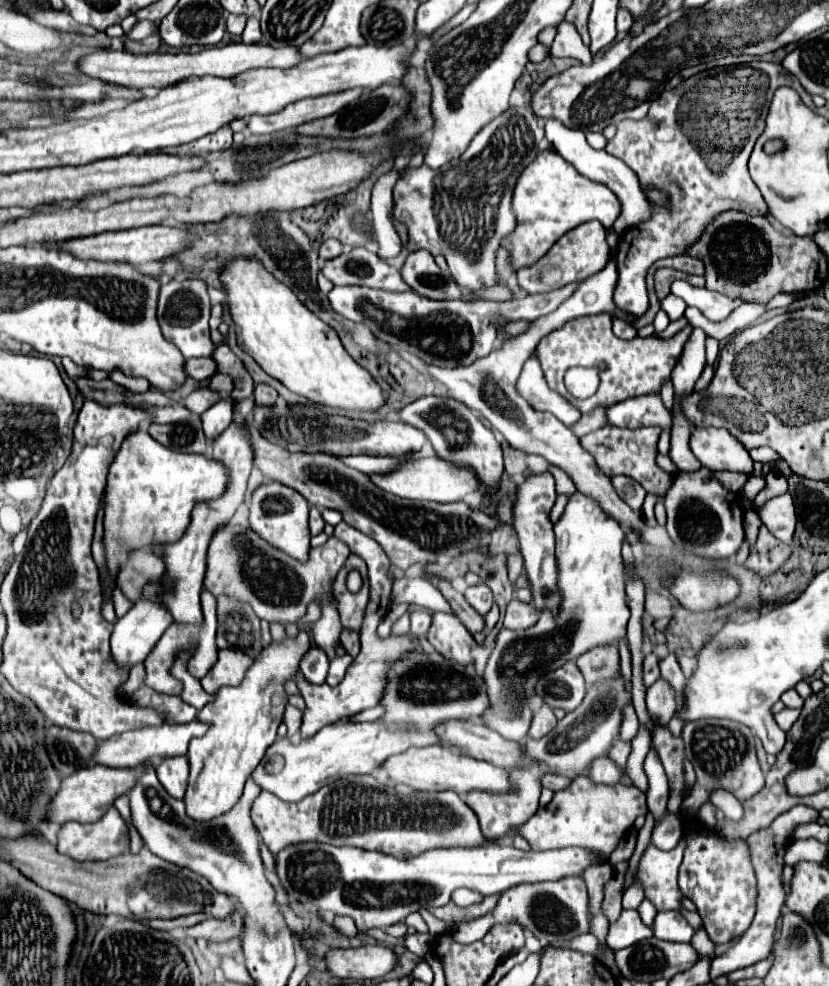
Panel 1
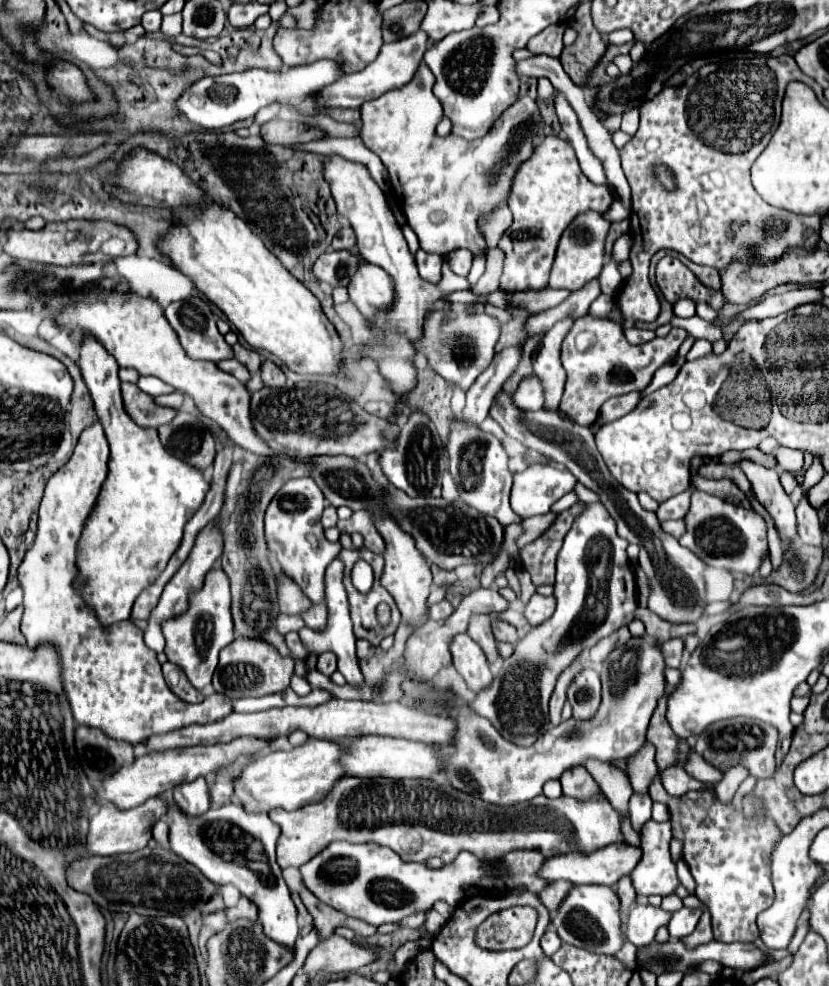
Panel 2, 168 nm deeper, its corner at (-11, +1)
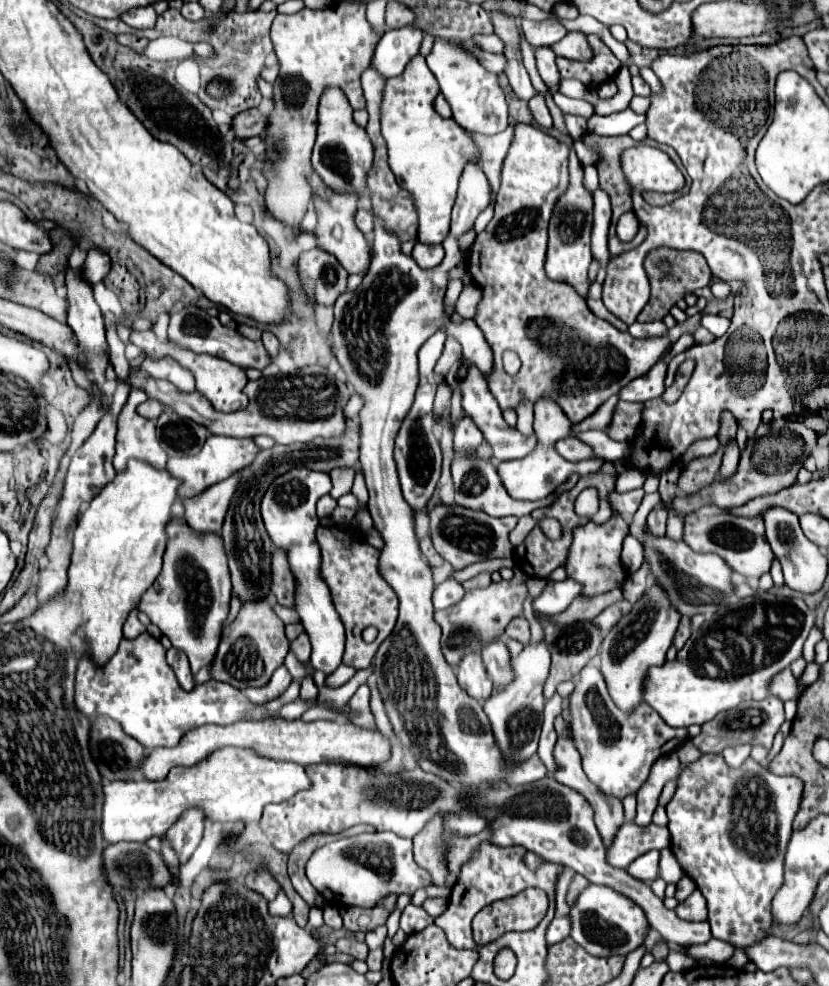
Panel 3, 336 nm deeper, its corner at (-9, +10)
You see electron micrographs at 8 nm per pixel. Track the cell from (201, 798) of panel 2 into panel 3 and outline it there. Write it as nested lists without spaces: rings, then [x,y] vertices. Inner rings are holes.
[[[197,808],[185,812],[169,830],[167,830],[167,840],[171,844],[171,848],[177,852],[179,856],[179,862],[185,864],[191,854],[195,852],[195,848],[199,846],[201,842],[201,836],[203,836],[203,822],[205,822],[205,816],[203,812],[199,812]]]

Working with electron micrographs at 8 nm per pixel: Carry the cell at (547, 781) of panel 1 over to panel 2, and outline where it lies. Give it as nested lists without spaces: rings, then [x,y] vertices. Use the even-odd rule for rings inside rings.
[[[575,767],[567,773],[563,773],[561,785],[563,785],[563,795],[575,797],[575,799],[589,799],[591,795],[601,793],[601,789],[593,781],[593,777],[583,767]]]

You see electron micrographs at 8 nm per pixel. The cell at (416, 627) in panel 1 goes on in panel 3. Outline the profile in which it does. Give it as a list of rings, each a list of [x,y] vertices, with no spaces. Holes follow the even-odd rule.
[[[447,578],[439,586],[435,586],[433,606],[435,606],[435,610],[445,610],[445,608],[451,608],[453,604],[459,604],[459,600],[463,596],[465,596],[465,590],[463,590],[461,582],[457,582],[455,578]]]

